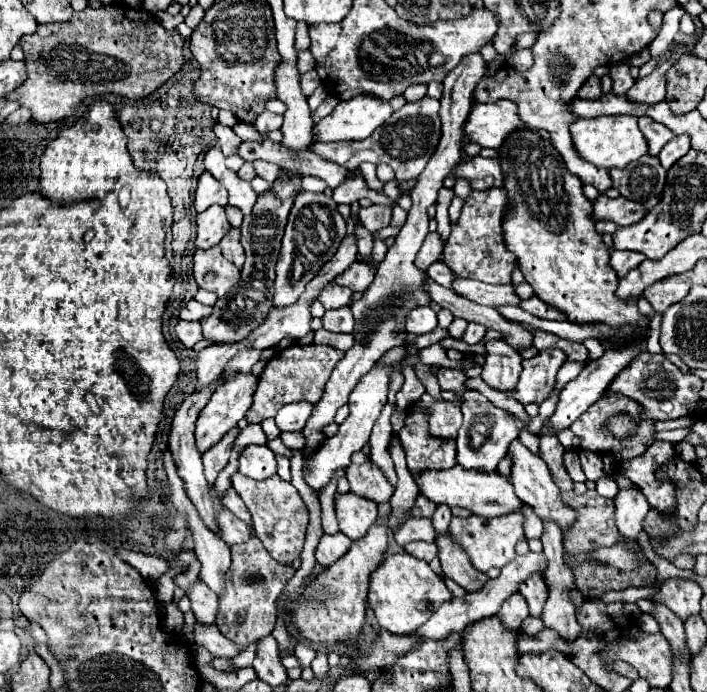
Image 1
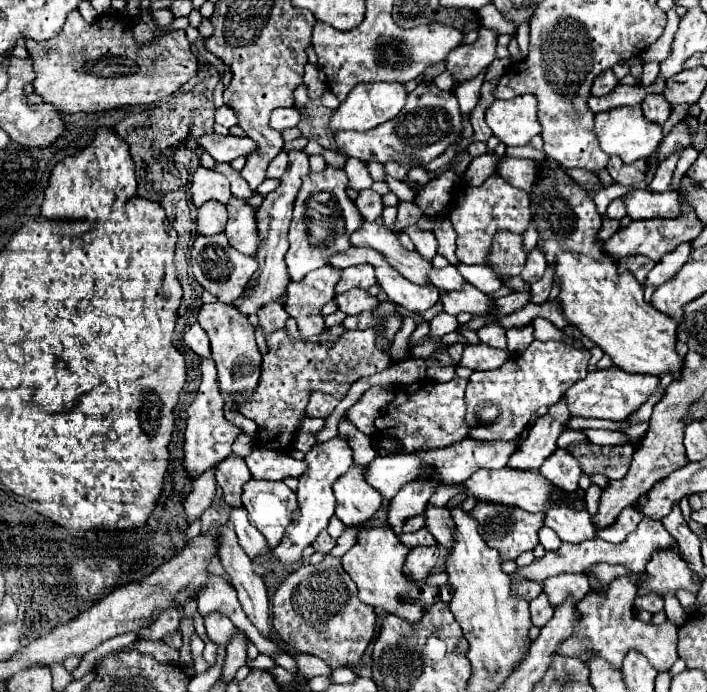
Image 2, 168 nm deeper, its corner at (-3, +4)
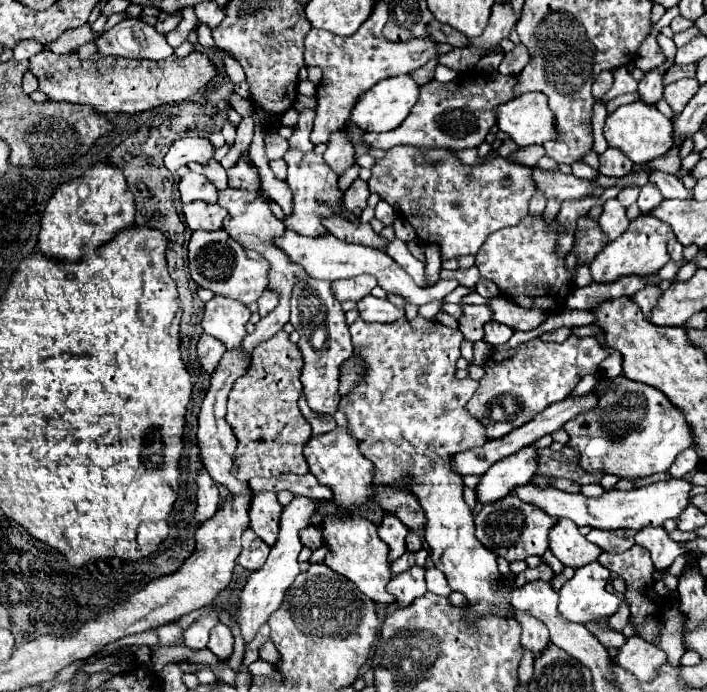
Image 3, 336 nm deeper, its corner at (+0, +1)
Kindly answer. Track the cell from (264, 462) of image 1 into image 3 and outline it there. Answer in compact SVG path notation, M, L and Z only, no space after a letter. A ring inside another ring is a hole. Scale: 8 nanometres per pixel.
M281 473L277 481L265 481L265 479L253 479L249 481L251 491L273 491L279 493L283 489L295 493L295 495L305 495L321 501L329 501L333 497L331 489L323 487L311 473L307 475L295 475L295 473Z

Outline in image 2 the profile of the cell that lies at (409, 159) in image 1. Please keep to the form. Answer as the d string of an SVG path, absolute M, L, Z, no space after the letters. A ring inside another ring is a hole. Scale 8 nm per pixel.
M424 82L408 94L408 102L396 118L368 132L356 132L356 130L338 132L336 144L346 156L358 158L362 162L376 160L384 164L390 162L394 156L400 156L402 162L418 160L420 164L428 164L430 160L440 156L450 144L454 144L462 132L464 124L456 96L452 92L440 90L434 82Z

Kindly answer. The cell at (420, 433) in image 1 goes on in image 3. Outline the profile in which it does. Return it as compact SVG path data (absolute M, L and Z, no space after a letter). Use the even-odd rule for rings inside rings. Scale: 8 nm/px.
M385 513L381 525L379 525L379 537L389 545L389 561L395 561L405 553L405 537L409 529L399 521L399 517L393 517L393 513Z

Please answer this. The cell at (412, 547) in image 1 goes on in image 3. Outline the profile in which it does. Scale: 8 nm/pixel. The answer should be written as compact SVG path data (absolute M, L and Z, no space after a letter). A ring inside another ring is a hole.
M413 565L407 571L395 575L389 581L387 591L395 597L395 605L399 605L399 607L411 605L413 599L427 593L427 589L425 589L425 569L419 567L419 565Z

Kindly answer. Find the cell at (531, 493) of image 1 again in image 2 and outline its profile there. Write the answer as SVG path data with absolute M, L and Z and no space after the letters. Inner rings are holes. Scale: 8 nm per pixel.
M554 500L552 508L546 510L544 524L568 544L580 544L594 538L594 524L588 510L572 510L568 500Z

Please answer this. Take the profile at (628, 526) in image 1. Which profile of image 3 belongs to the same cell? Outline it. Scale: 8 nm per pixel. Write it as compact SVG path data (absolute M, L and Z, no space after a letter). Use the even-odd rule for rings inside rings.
M591 529L587 539L607 553L623 553L635 545L635 539L633 539L635 533L637 533L635 529L619 529L619 531L617 529L611 529L611 531Z

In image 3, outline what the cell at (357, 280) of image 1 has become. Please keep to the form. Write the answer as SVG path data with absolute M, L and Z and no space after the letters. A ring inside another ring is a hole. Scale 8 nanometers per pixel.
M357 275L351 279L333 281L333 295L337 301L359 301L361 297L369 295L371 289L377 285L373 275Z

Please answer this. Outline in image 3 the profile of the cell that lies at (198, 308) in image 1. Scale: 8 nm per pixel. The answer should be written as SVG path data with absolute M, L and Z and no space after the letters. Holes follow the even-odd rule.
M213 297L209 303L205 303L201 327L203 333L219 339L227 351L243 351L243 339L247 335L245 325L249 317L251 311L243 303L225 297Z

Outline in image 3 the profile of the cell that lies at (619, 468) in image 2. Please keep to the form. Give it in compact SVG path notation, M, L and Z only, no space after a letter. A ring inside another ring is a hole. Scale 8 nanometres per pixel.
M565 445L561 451L551 451L547 449L539 449L539 469L533 477L531 483L535 485L551 485L553 479L557 477L567 477L579 485L587 485L587 483L599 483L599 479L605 473L585 473L579 465L577 465L577 451L573 451L569 445Z

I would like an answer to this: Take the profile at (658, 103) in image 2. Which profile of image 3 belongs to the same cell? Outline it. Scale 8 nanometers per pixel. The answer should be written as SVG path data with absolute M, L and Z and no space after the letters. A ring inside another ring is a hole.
M657 67L655 71L651 73L645 73L645 77L639 81L639 95L641 99L647 103L647 105L657 105L657 101L663 99L663 83L661 83L661 77L663 77L665 69L663 67Z

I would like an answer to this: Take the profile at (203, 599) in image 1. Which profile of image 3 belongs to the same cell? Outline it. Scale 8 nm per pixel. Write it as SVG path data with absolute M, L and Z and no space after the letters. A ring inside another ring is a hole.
M217 623L211 629L211 637L207 643L207 649L213 651L219 659L229 659L229 655L233 653L233 635L231 629L223 623Z

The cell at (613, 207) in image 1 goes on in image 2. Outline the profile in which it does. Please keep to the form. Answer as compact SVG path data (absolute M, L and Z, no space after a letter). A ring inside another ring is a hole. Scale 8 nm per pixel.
M634 190L624 196L628 216L632 220L646 218L676 218L682 214L682 204L676 190L662 194L648 194L648 190Z

